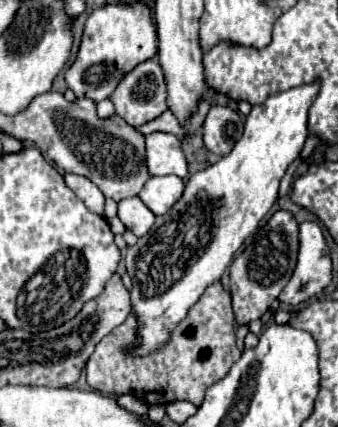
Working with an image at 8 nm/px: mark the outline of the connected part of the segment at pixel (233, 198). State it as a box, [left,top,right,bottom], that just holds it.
[124,82,318,356]

